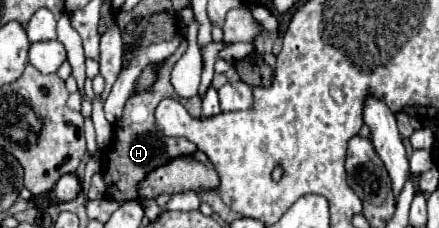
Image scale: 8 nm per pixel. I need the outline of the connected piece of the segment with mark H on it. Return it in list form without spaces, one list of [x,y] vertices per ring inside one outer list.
[[[182,42],[180,48],[164,60],[162,68],[158,70],[158,78],[156,82],[152,84],[150,90],[142,92],[142,94],[136,94],[132,98],[128,98],[126,106],[124,106],[124,116],[114,124],[114,134],[116,134],[116,142],[110,144],[110,148],[106,148],[102,152],[102,176],[104,176],[104,182],[108,186],[108,196],[112,200],[132,200],[138,196],[138,184],[152,172],[156,170],[158,166],[162,164],[168,164],[180,156],[190,156],[196,152],[196,146],[184,138],[168,138],[168,136],[160,136],[160,132],[152,132],[156,130],[156,124],[154,124],[154,110],[156,110],[156,104],[162,100],[162,98],[176,98],[194,118],[200,116],[200,106],[202,106],[202,96],[194,96],[194,98],[180,98],[172,84],[170,84],[170,72],[176,64],[176,60],[186,52],[188,44]]]

